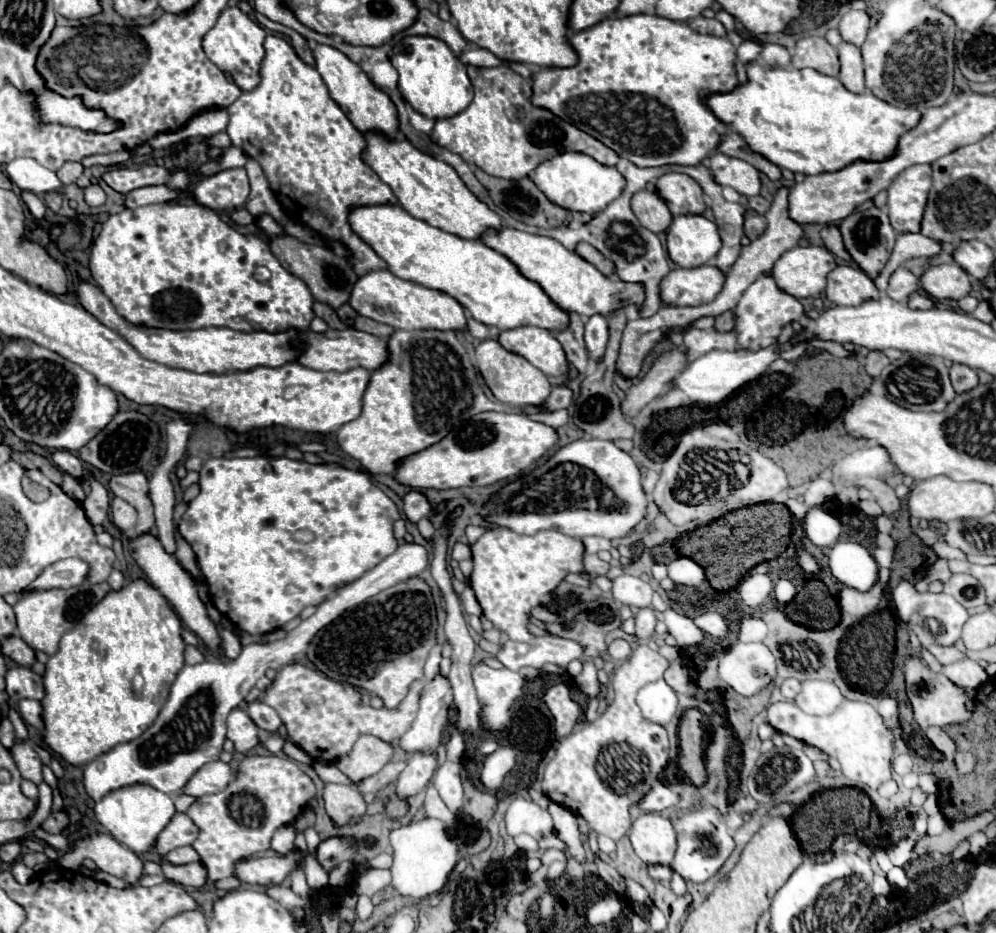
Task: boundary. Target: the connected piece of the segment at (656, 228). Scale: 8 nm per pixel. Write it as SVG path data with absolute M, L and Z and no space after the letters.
M640 190L632 196L632 212L636 214L638 222L652 230L652 232L664 232L668 230L672 222L672 214L666 206L666 202L656 194L648 190Z

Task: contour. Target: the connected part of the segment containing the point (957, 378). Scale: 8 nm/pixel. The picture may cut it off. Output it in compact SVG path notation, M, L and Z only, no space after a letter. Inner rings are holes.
M952 364L950 368L950 380L952 380L952 386L956 390L956 394L962 394L962 392L968 392L972 388L978 386L978 374L974 368L970 366L964 366L964 364Z

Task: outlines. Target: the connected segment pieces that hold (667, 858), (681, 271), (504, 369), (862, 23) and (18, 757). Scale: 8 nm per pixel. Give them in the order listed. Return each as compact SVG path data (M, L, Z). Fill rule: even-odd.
M642 814L632 822L630 842L634 852L646 864L670 866L676 852L676 834L672 820L662 814Z
M716 266L672 268L660 282L660 300L664 306L700 306L718 296L724 286L724 274Z
M496 340L480 342L480 346L476 348L476 358L478 358L480 374L484 376L488 388L492 390L496 400L504 404L516 404L516 406L542 404L552 390L548 378L538 368L534 368L526 358L504 350Z
M850 10L848 14L842 16L840 20L840 34L842 40L854 44L854 46L862 46L862 42L866 40L870 28L870 18L864 10Z
M24 740L24 742L16 742L10 752L12 752L12 758L20 774L30 782L40 784L42 782L42 762L38 754L34 752L34 746L28 740Z

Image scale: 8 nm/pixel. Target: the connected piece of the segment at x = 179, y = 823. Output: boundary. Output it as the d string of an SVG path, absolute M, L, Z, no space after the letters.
M176 814L170 824L158 834L158 840L154 842L154 850L164 856L166 852L178 848L178 846L188 846L196 840L198 828L196 824L186 816L186 814Z

